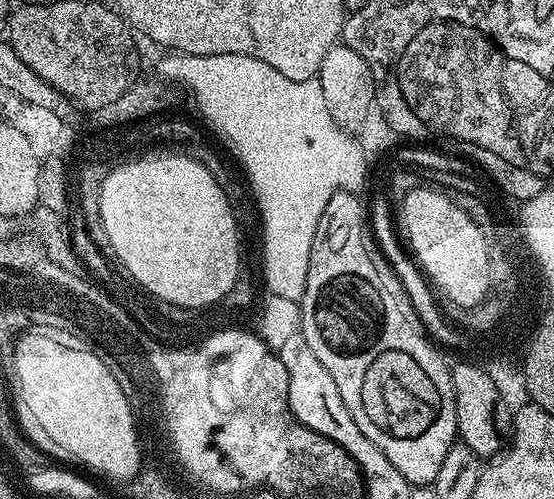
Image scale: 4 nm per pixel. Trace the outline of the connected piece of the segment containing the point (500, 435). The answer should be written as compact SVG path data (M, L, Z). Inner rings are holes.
M454 363L451 371L457 435L460 443L469 447L479 458L500 457L507 447L507 433L511 428L511 416L503 407L494 382L480 363L457 365Z

